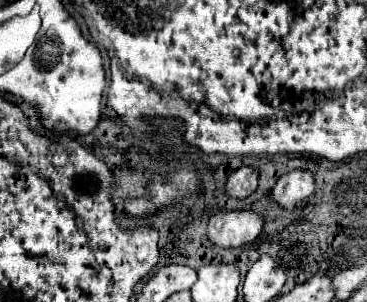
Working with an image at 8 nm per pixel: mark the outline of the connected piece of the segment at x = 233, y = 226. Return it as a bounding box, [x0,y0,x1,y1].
[207,209,263,247]

